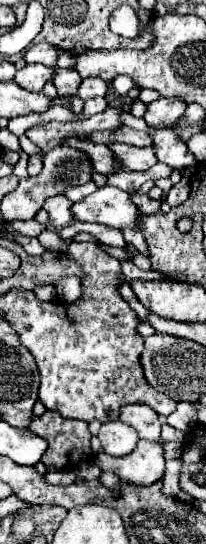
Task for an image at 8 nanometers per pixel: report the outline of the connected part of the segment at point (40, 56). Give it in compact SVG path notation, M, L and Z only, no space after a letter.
M36 44L36 46L32 46L26 54L24 54L24 58L26 58L26 62L40 62L40 64L44 64L44 66L48 66L48 68L58 68L56 66L56 60L58 60L58 52L56 52L56 48L54 46L48 46L48 44Z

